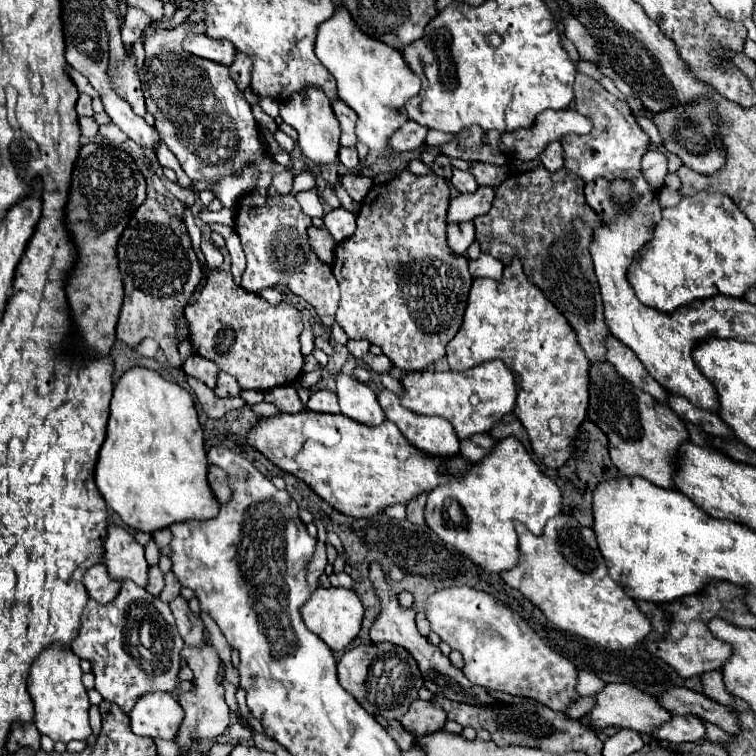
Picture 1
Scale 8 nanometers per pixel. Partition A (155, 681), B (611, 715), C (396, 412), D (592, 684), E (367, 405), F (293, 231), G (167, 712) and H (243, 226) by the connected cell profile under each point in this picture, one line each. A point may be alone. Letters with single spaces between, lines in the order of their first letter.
A
B
C
D
E
F H
G

